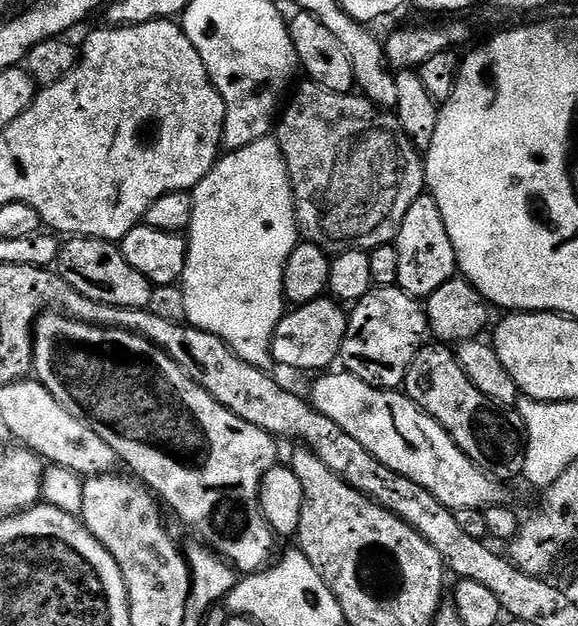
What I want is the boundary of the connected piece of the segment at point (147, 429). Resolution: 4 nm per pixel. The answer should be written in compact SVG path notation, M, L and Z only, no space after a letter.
M45 310L37 316L32 333L32 366L35 379L44 384L46 390L50 390L50 394L54 394L54 398L58 398L58 402L62 402L62 406L66 406L66 410L70 414L74 414L74 418L86 421L98 434L98 438L102 438L102 442L106 442L106 446L110 446L116 451L119 463L121 465L128 464L129 470L127 469L127 471L137 481L147 485L165 505L168 503L176 511L177 518L196 535L193 537L199 543L206 548L211 548L216 555L228 561L240 574L263 572L273 563L272 551L276 548L278 537L272 531L270 522L266 522L266 518L262 514L260 487L265 474L271 468L277 467L277 437L271 436L266 430L262 430L242 418L238 418L238 414L226 410L226 406L222 406L213 396L206 394L206 390L202 390L202 386L198 386L198 382L191 380L178 366L178 362L170 359L160 347L149 342L144 336L127 332L121 328L102 328L94 324L87 324L84 320L73 320L72 317L65 316L62 312Z

